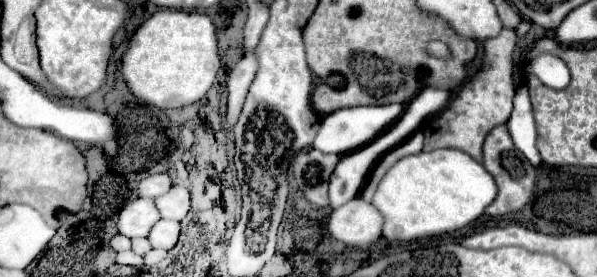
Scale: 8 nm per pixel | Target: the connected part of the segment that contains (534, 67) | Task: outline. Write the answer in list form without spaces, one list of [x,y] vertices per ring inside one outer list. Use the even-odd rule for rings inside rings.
[[[550,52],[538,54],[534,60],[528,60],[524,66],[524,78],[536,76],[546,86],[554,88],[566,88],[570,82],[570,70],[566,62],[560,56],[554,56]]]

